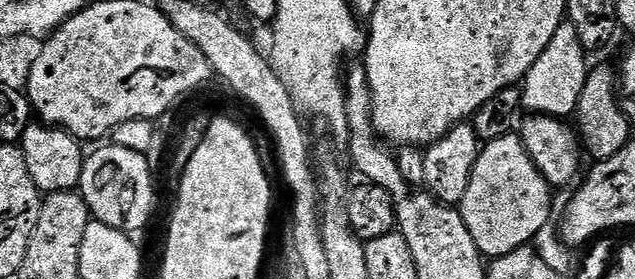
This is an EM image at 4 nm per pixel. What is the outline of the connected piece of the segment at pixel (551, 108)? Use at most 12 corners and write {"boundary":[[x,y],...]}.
{"boundary":[[575,26],[555,30],[525,75],[522,105],[572,117],[591,64]]}

